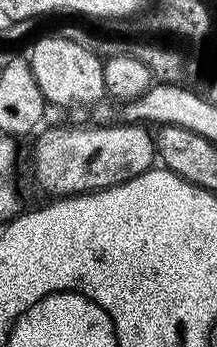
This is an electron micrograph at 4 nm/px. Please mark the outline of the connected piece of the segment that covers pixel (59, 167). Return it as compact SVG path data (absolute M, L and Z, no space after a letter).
M125 125L129 126L53 126L50 130L42 129L36 135L37 143L33 146L34 184L43 193L53 194L49 196L76 196L91 194L94 190L106 190L139 176L145 170L154 169L154 135L148 134L144 125Z

